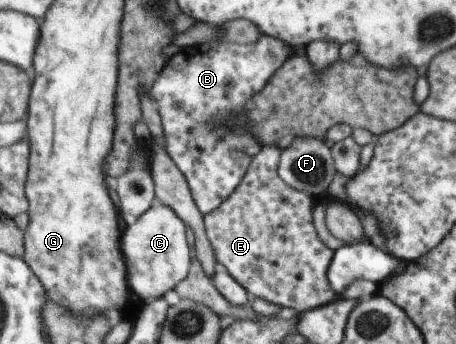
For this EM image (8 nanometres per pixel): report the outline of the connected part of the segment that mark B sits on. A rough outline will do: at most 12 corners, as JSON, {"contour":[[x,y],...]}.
{"contour":[[279,38],[182,48],[150,94],[202,216],[261,144],[235,115],[288,60]]}

